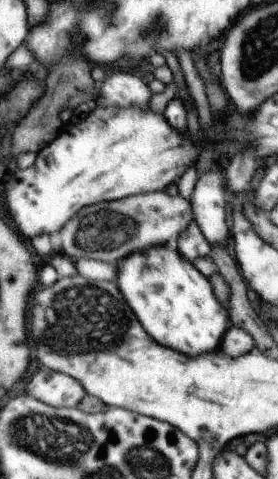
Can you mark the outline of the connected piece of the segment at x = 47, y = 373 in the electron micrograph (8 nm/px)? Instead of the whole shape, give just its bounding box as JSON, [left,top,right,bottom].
[25,368,85,408]

